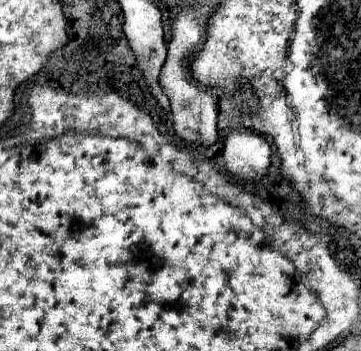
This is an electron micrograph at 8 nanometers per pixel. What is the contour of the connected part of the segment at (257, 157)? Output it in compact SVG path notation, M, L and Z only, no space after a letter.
M232 130L224 142L224 162L232 174L260 180L270 166L270 144L252 130Z

